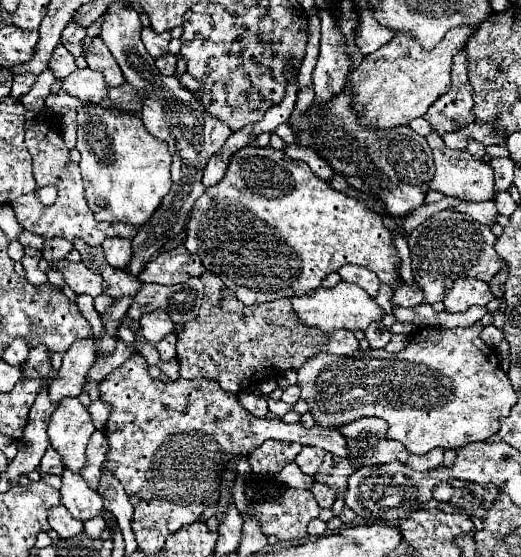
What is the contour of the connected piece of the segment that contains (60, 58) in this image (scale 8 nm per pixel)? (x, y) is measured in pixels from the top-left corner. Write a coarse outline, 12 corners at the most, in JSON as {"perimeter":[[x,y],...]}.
{"perimeter":[[63,45],[49,59],[55,79],[65,79],[77,65]]}

